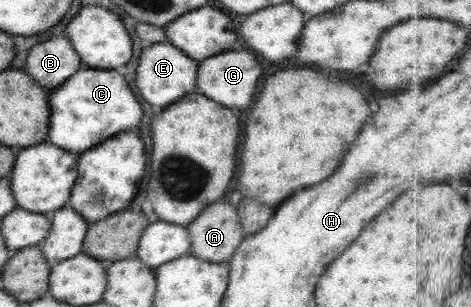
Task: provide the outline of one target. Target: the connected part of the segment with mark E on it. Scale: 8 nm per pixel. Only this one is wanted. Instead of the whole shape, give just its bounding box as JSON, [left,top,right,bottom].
[135,43,198,105]

